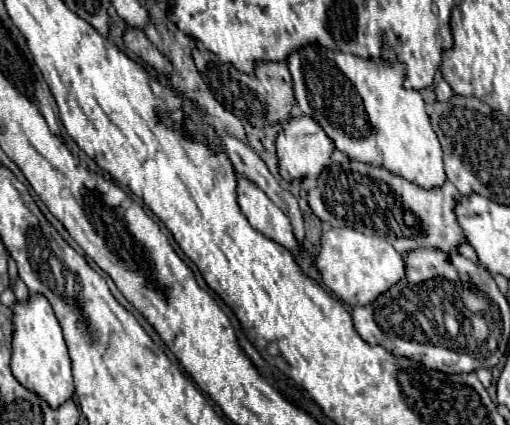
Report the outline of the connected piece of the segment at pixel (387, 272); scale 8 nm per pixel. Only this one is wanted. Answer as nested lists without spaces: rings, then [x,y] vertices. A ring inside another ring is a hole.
[[[348,227],[330,229],[322,235],[318,271],[322,273],[326,287],[350,307],[372,303],[378,295],[386,293],[404,277],[404,269],[404,257],[386,239],[380,239],[376,235],[364,235]]]

